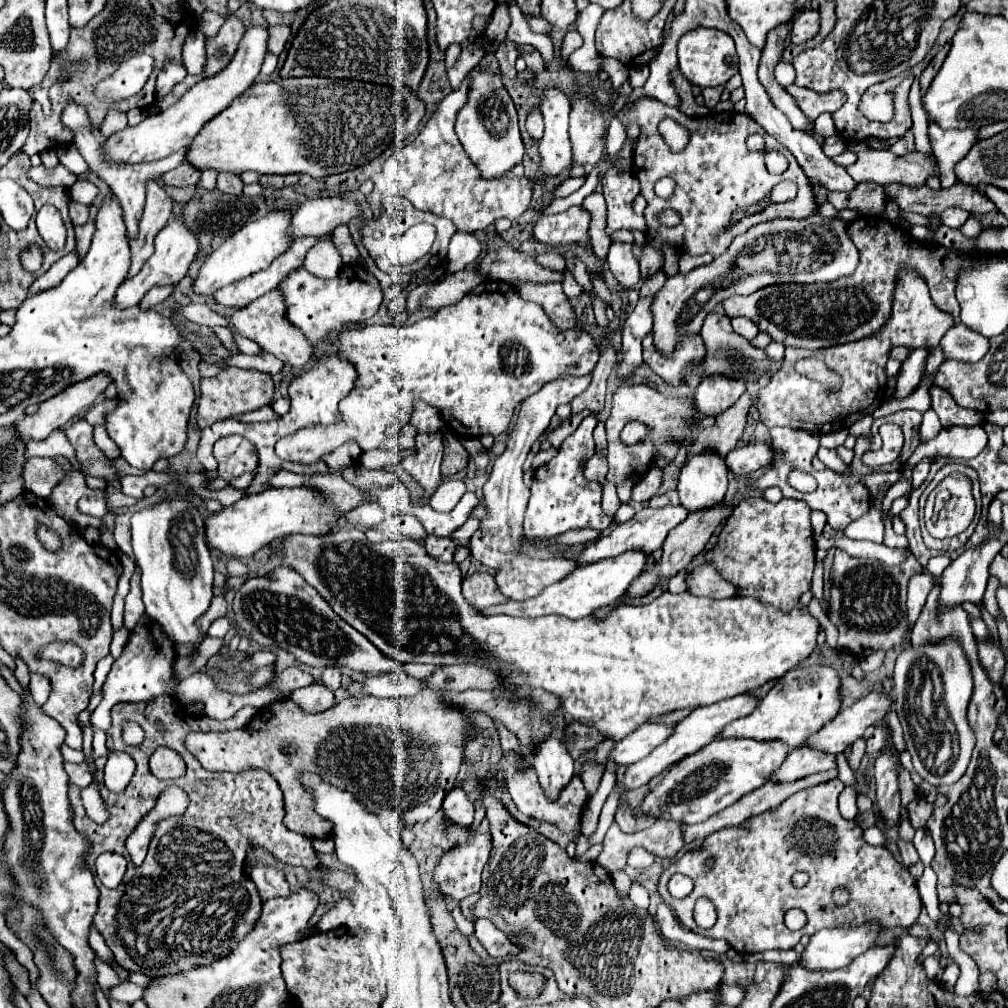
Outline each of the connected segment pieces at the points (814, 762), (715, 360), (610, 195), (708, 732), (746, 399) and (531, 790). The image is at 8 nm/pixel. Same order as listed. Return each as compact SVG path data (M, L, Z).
M797 747L789 753L783 767L775 771L771 781L795 781L795 779L803 779L807 775L829 771L835 767L837 767L837 755L825 753L813 747Z
M709 313L701 327L701 337L705 345L705 357L703 357L703 379L711 375L723 375L729 379L743 379L745 383L757 383L757 379L769 369L771 359L767 357L765 349L759 349L751 345L749 339L743 339L737 335L731 327L731 319L727 315Z
M607 169L605 175L601 177L601 185L607 201L605 233L611 235L617 229L645 231L643 215L635 215L631 209L633 199L639 195L639 181L635 179L635 175Z
M737 695L737 697L731 697L731 699L723 699L719 703L713 703L713 705L707 705L707 707L697 707L695 711L691 711L677 727L675 727L675 735L671 735L671 739L667 739L663 745L659 745L651 755L647 755L645 759L641 759L639 763L633 763L629 769L627 769L627 775L625 775L625 791L629 789L635 789L635 787L641 787L645 783L649 783L655 775L663 773L663 769L675 765L677 761L681 761L683 757L687 755L693 755L695 751L699 751L701 747L705 747L707 743L711 743L715 737L721 735L723 727L735 719L741 719L741 717L747 717L757 705L761 703L759 697L755 695Z
M743 393L735 405L731 405L727 411L719 413L715 417L715 425L703 429L699 437L695 439L689 457L699 453L701 449L713 449L721 457L725 457L731 449L737 447L737 441L741 439L745 427L747 427L747 415L753 405L753 399L749 393Z
M515 751L503 753L503 757L501 757L501 771L503 771L503 777L505 777L505 785L507 785L509 793L511 793L511 799L515 801L515 805L519 807L519 811L523 815L539 819L539 821L547 821L547 823L555 825L557 829L561 829L563 833L570 833L577 829L587 800L587 792L584 786L581 786L581 779L577 775L561 789L559 797L555 801L551 801L551 799L547 799L545 791L541 789L533 765L523 761L519 753L515 753Z

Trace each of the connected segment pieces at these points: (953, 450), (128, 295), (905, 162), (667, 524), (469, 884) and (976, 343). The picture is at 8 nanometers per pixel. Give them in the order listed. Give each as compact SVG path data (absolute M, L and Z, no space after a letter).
M983 423L975 427L949 427L941 429L941 433L915 449L915 453L907 459L907 463L899 469L899 473L913 469L921 457L951 457L951 459L973 459L987 445L987 435L983 431Z
M173 217L173 219L157 233L157 237L155 237L155 253L151 255L151 259L143 265L143 269L141 269L133 279L127 279L127 281L123 281L123 283L119 285L117 297L115 297L117 307L127 309L127 307L139 305L139 301L143 299L143 295L145 295L153 285L179 283L179 281L187 275L187 269L189 269L189 265L193 263L197 251L199 251L197 235L183 223L181 217Z
M849 142L848 148L855 152L857 160L851 167L847 167L847 173L857 183L875 181L883 187L893 185L893 183L907 185L907 187L923 187L931 175L939 177L939 163L937 163L935 155L925 155L925 153L913 151L913 153L903 155L903 157L897 157L889 149L873 149L873 147L867 147L864 142Z
M667 505L667 507L661 507L661 509L653 509L653 507L645 507L641 509L633 519L613 527L611 533L607 535L601 535L597 541L589 543L585 547L585 551L577 557L577 563L579 565L587 565L587 563L595 563L599 559L605 559L605 557L615 557L615 555L621 555L623 551L629 551L629 549L643 549L645 553L653 553L655 549L661 549L663 543L665 543L665 537L667 533L677 527L681 521L685 521L685 517L689 515L689 511L683 507L683 505Z
M445 821L445 839L453 841L455 847L449 849L437 863L435 871L433 871L433 883L437 885L437 889L441 889L443 895L455 899L457 903L463 901L465 897L477 893L481 889L481 871L483 865L489 859L489 851L491 851L491 835L489 833L473 833L467 827L455 825L451 821Z
M957 323L955 327L951 327L945 333L945 337L941 339L939 345L941 345L945 359L975 363L987 353L989 339L971 331L969 327L963 327L963 323Z

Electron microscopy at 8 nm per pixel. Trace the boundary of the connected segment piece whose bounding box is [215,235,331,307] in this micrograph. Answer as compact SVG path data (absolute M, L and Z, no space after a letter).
M331 235L325 237L301 237L295 239L293 245L279 255L265 271L257 271L237 283L231 283L219 291L215 291L215 299L221 305L227 307L241 307L241 305L249 305L251 301L255 301L257 297L265 295L267 291L275 289L291 271L299 269L303 265L305 253L321 239L329 239Z

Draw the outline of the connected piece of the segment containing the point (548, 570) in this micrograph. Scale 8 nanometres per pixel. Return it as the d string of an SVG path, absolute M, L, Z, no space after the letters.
M593 373L587 375L563 375L555 381L545 383L535 395L527 397L521 403L521 411L517 417L517 423L507 439L507 449L501 457L495 459L493 471L489 481L483 487L483 505L487 507L489 515L481 521L479 531L473 533L471 539L471 557L481 561L483 565L497 569L495 581L501 589L501 593L515 601L525 601L535 595L539 595L545 587L565 579L571 571L577 569L577 563L573 559L529 559L517 553L521 547L521 529L523 529L523 515L529 501L529 489L523 483L523 463L527 459L527 453L531 451L531 445L537 441L537 437L549 427L551 417L555 415L555 409L561 403L571 403L577 395L581 395L591 385Z

